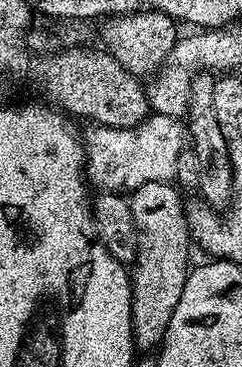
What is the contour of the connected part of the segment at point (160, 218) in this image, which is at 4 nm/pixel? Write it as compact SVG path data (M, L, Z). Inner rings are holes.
M167 181L144 183L131 190L128 206L136 228L136 259L130 266L132 278L132 344L137 350L152 351L164 340L164 332L170 327L170 315L174 315L174 307L178 307L178 299L182 295L182 287L186 287L186 279L190 272L188 265L188 245L190 234L186 216L186 201L180 198L181 190Z

